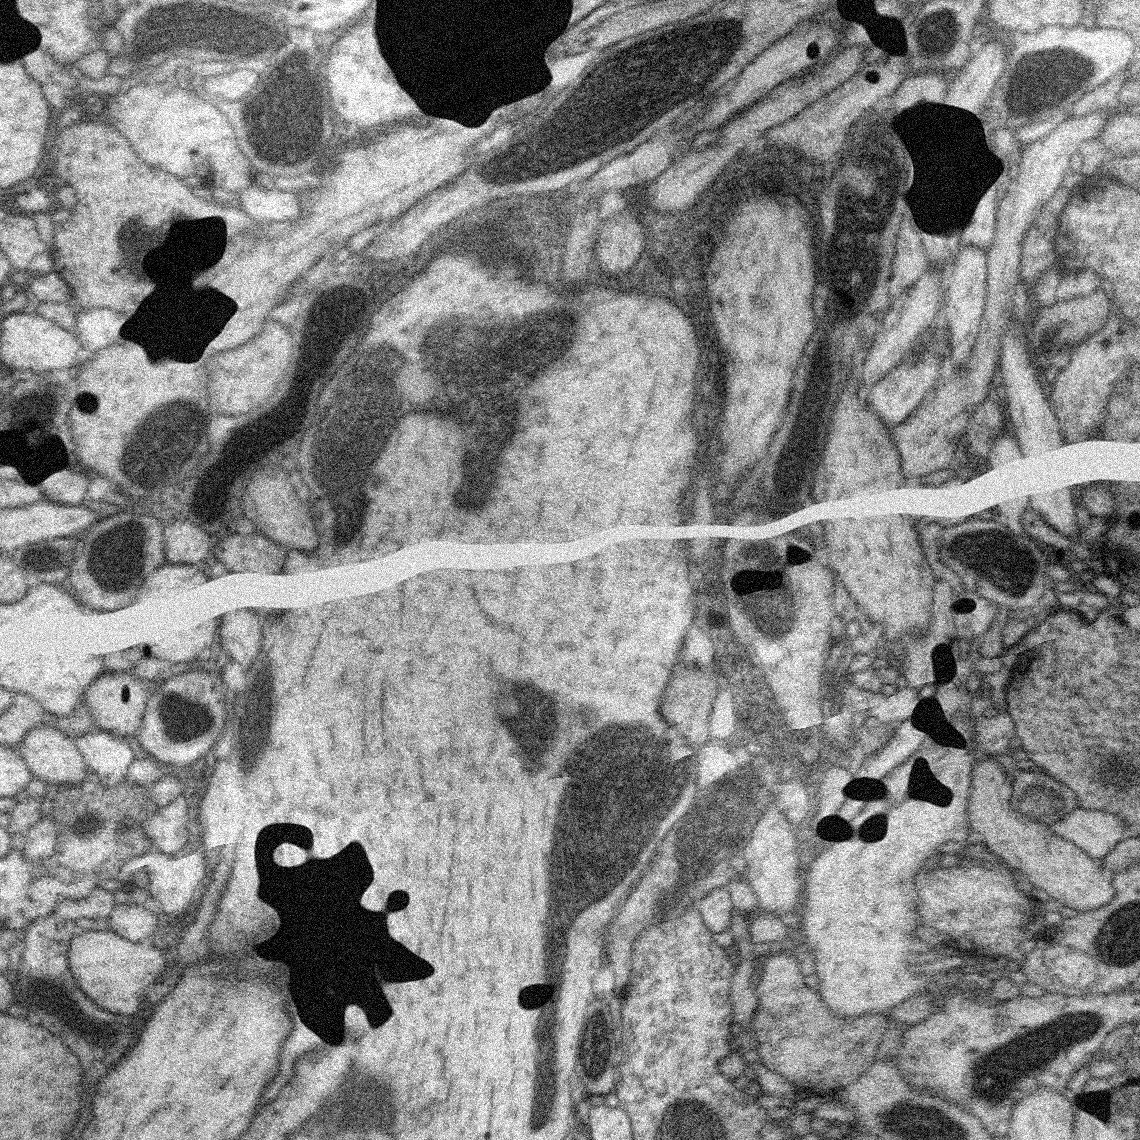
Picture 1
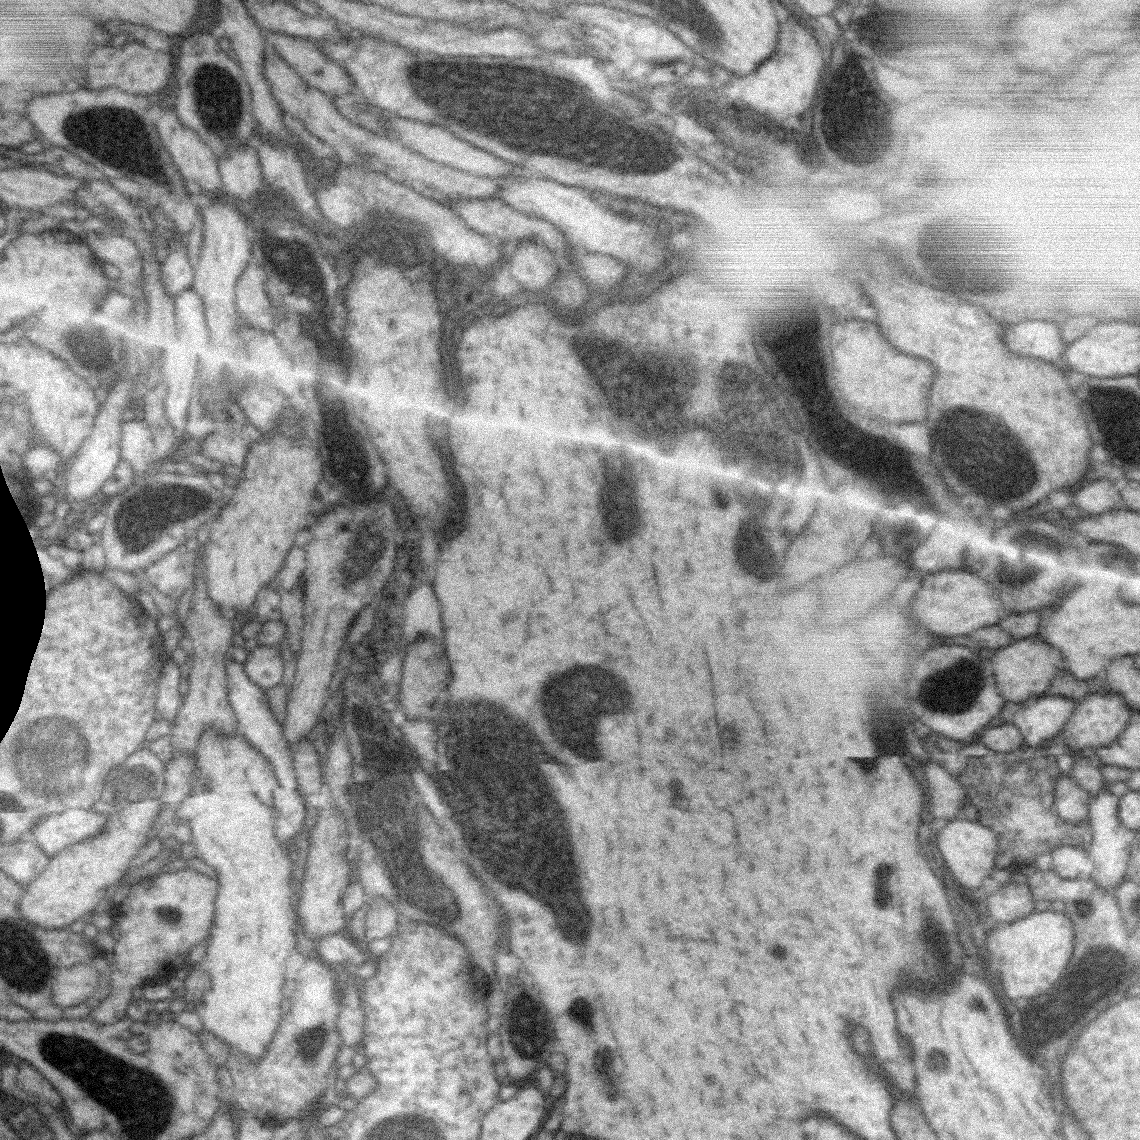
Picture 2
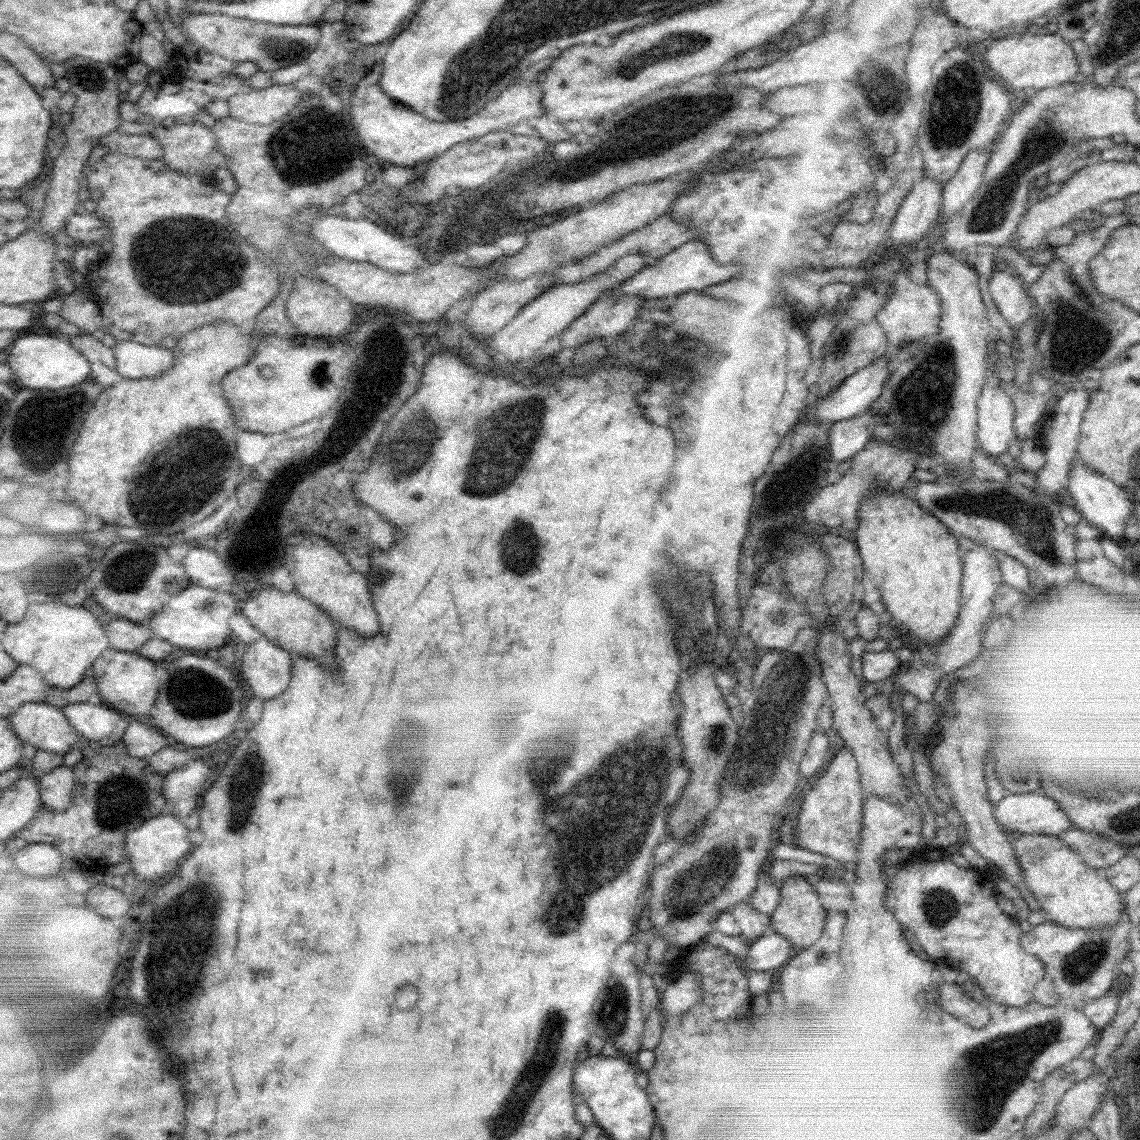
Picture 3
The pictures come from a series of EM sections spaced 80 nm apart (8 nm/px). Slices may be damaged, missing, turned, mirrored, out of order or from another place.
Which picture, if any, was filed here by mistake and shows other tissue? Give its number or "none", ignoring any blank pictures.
none

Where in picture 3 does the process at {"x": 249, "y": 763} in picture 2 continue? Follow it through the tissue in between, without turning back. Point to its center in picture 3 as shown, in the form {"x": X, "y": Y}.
{"x": 883, "y": 979}

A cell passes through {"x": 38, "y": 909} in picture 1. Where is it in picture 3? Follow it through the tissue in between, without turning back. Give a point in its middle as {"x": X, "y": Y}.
{"x": 21, "y": 804}

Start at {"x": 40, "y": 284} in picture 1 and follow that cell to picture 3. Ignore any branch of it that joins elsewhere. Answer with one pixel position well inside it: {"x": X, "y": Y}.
{"x": 84, "y": 314}

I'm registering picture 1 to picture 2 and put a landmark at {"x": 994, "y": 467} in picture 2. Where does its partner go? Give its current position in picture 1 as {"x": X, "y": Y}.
{"x": 155, "y": 460}

